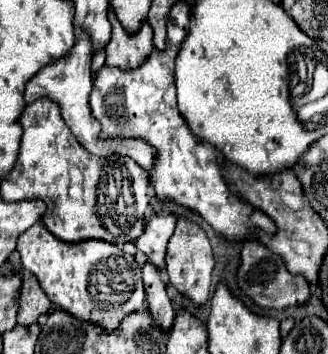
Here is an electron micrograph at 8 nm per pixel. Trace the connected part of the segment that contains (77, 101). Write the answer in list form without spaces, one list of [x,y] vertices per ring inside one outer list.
[[[86,33],[80,35],[80,39],[76,41],[76,45],[72,47],[70,55],[56,61],[56,63],[50,63],[48,67],[44,67],[40,73],[36,73],[36,77],[30,79],[28,87],[26,87],[26,103],[32,103],[36,99],[52,99],[52,103],[56,103],[60,107],[60,115],[62,119],[66,121],[66,125],[70,125],[70,131],[72,135],[80,141],[80,145],[96,155],[96,157],[112,157],[112,155],[126,155],[126,157],[132,157],[140,167],[144,169],[150,169],[154,165],[154,157],[156,157],[156,151],[144,143],[144,141],[138,141],[138,139],[106,139],[102,141],[98,137],[98,121],[92,117],[90,113],[90,105],[88,105],[88,93],[92,91],[92,75],[90,75],[90,61],[92,61],[92,55],[90,55],[90,39]]]

